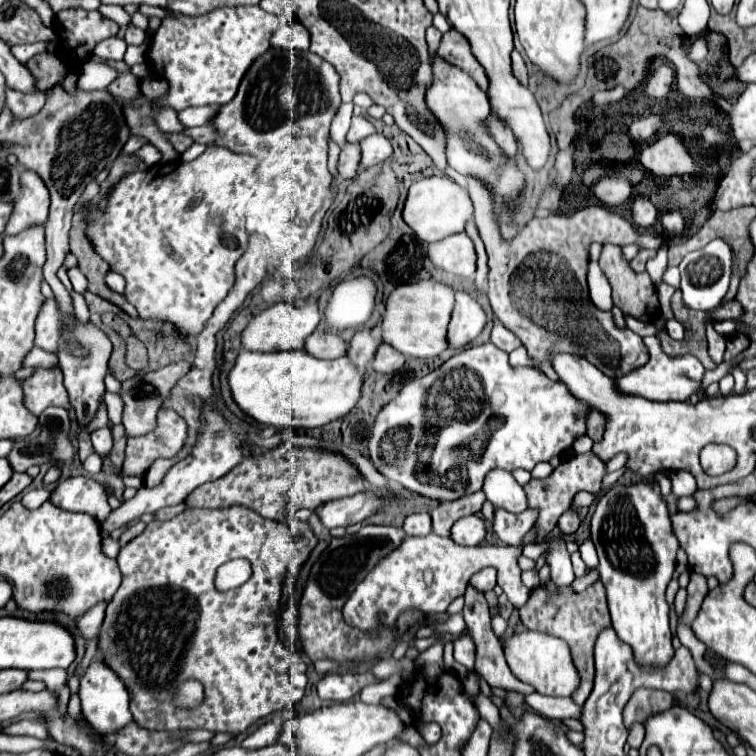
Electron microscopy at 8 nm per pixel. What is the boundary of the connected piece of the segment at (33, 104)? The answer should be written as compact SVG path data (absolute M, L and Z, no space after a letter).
M7 88L7 108L17 120L33 118L45 106L45 94L23 94Z

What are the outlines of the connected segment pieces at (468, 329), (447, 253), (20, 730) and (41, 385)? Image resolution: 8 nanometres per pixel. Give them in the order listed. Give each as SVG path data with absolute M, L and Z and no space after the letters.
M459 290L455 294L455 300L457 302L449 322L447 340L451 348L463 348L481 334L481 330L487 324L487 316L481 304L471 294Z
M461 232L429 244L429 258L437 268L469 278L477 270L477 252L473 240Z
M19 720L19 722L13 722L9 728L5 728L3 732L7 734L21 734L21 736L35 736L39 740L47 740L47 728L37 722L37 720Z
M37 368L37 372L23 382L23 392L25 392L25 404L37 416L49 406L69 408L69 398L63 386L61 370Z

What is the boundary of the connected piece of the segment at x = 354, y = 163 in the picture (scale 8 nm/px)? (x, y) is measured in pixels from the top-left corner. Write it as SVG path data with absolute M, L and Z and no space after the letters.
M345 144L339 156L339 174L343 178L355 178L359 168L359 144Z

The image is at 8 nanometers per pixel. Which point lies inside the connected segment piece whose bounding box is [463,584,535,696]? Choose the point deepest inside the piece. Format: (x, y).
(489, 661)

